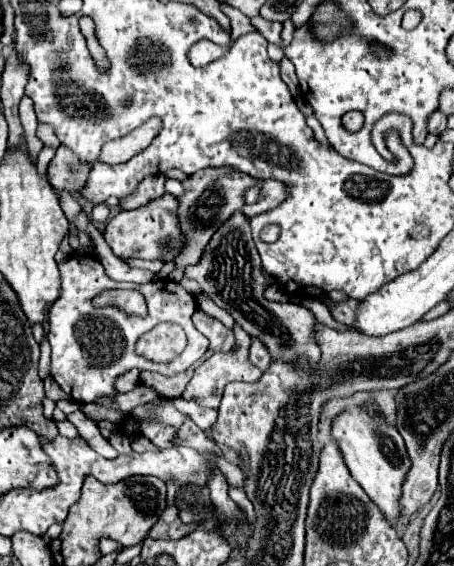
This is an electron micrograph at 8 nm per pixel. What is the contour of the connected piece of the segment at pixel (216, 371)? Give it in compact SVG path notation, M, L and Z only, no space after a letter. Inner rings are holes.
M236 325L234 327L234 335L236 335L236 343L238 343L238 351L234 351L234 353L214 353L212 357L208 357L198 369L196 369L196 373L194 373L194 377L192 377L192 381L190 381L190 385L188 385L188 389L184 391L184 399L188 399L188 401L196 401L198 405L202 405L202 407L210 407L210 409L218 409L220 405L220 399L222 399L222 393L224 393L224 387L228 385L228 383L232 383L232 381L256 381L260 375L262 375L262 371L258 369L258 367L254 367L252 363L250 363L250 359L248 359L248 347L250 347L250 335L246 335L246 331L240 327L240 325Z

